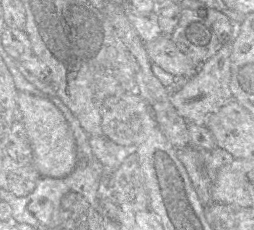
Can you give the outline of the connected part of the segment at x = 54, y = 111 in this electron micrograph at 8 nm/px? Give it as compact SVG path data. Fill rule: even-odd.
M18 92L18 107L30 143L33 163L41 177L64 178L77 164L75 139L60 109L48 98Z

